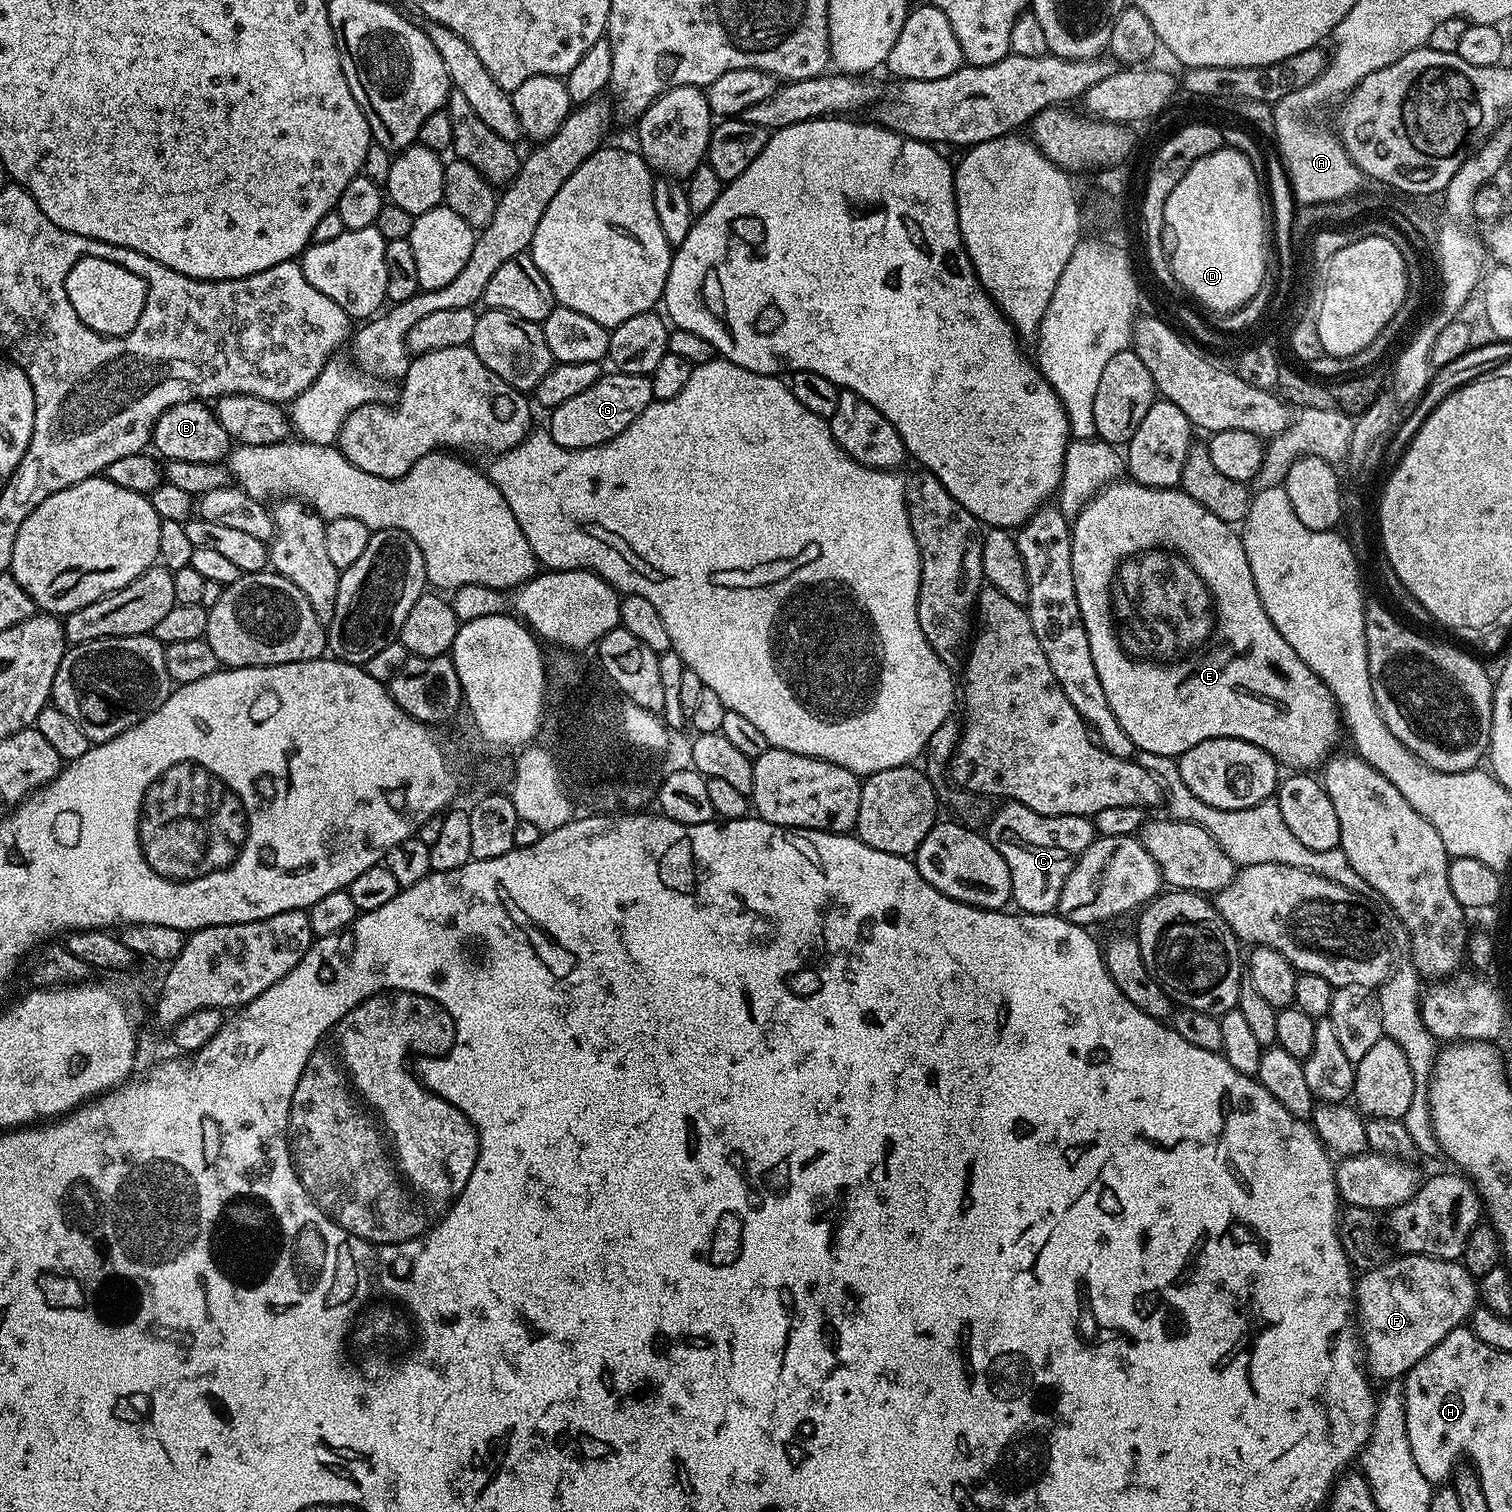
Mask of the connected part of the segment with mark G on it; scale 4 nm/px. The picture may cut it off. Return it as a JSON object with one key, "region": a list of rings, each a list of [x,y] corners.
{"region":[[[615,370],[601,375],[590,390],[582,390],[575,398],[562,402],[562,406],[551,409],[552,416],[546,424],[546,431],[552,435],[554,442],[563,448],[589,448],[604,444],[610,438],[622,434],[642,410],[652,403],[652,381],[646,376],[635,376]]]}

